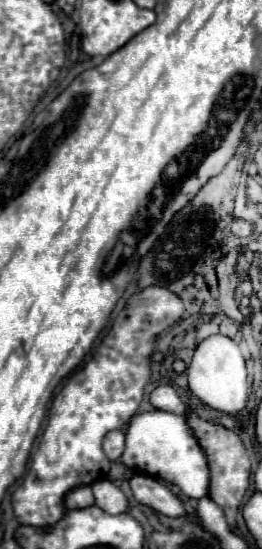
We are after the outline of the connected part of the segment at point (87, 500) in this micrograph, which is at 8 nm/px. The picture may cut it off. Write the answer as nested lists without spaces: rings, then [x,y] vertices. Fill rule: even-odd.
[[[76,487],[66,497],[66,509],[86,509],[94,505],[94,495],[90,487]]]

